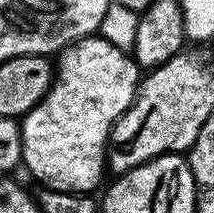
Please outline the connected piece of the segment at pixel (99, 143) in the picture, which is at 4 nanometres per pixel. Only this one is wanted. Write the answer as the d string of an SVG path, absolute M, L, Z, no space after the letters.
M101 34L85 36L62 48L55 60L55 75L49 93L25 116L20 117L23 154L21 163L46 188L58 188L64 192L92 193L100 189L101 168L106 167L105 145L113 123L133 104L139 87L137 61L117 44L104 40Z

